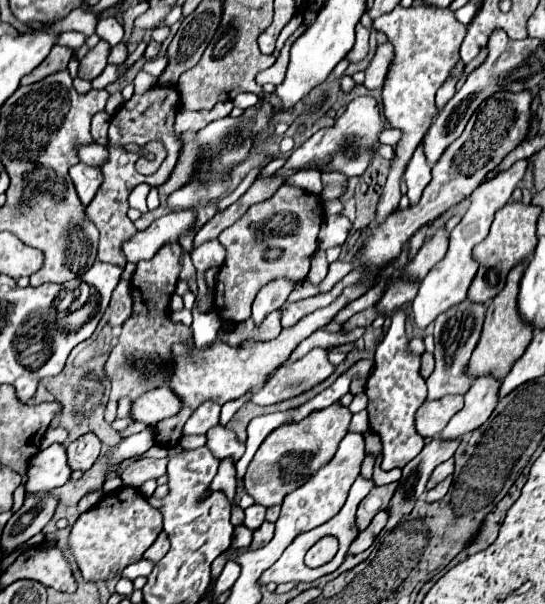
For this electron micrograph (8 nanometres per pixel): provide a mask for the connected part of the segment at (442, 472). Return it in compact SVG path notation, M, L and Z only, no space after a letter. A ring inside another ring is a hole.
M448 459L448 461L444 461L444 463L440 463L434 471L432 471L432 475L430 475L430 481L428 481L428 485L426 485L426 489L432 489L432 487L436 487L444 477L448 477L450 473L454 473L454 459Z

